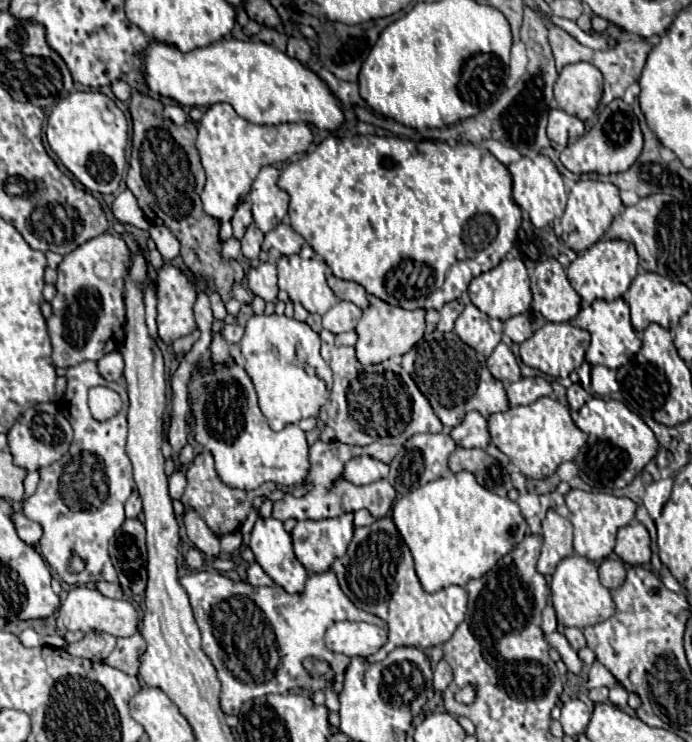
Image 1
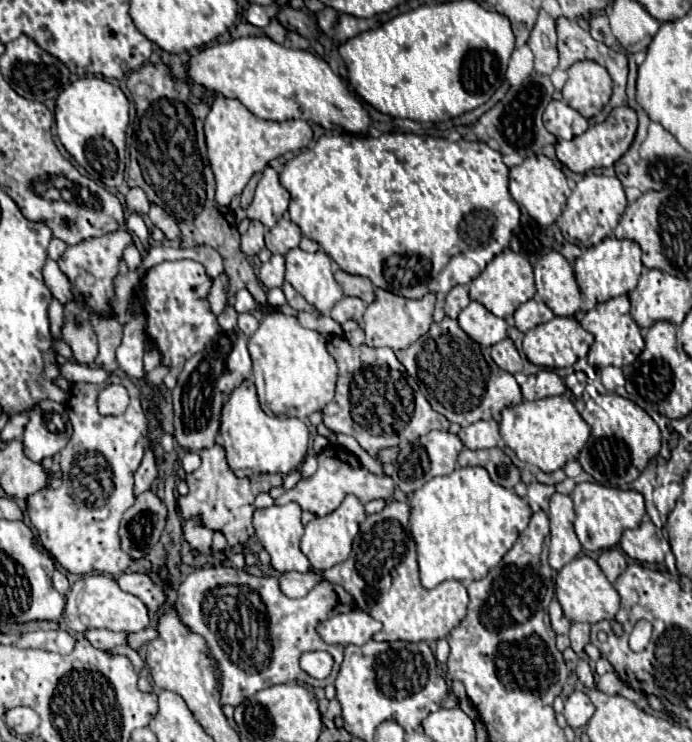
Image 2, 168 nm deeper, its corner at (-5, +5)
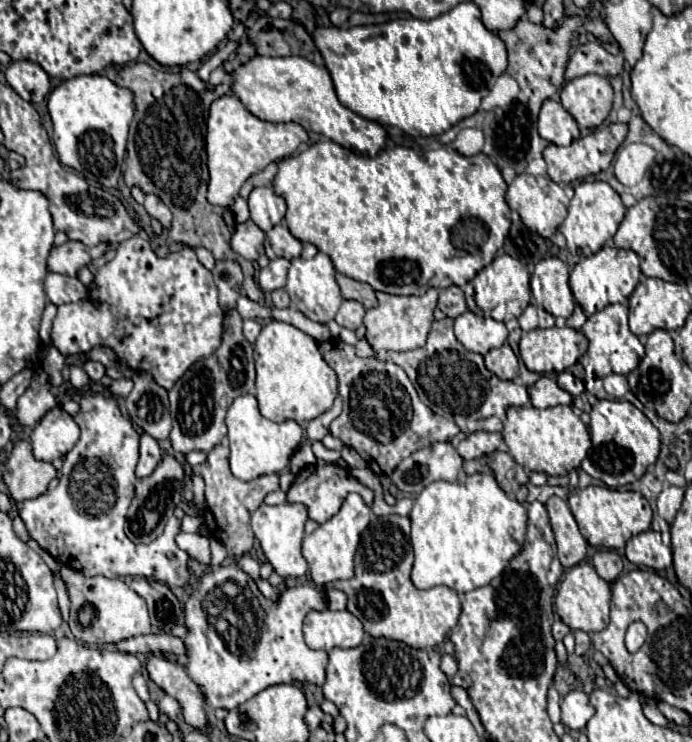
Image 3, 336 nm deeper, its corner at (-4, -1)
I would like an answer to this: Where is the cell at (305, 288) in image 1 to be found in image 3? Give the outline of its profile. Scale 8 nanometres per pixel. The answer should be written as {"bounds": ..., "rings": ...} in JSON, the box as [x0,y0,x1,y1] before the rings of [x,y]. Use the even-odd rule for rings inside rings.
{"bounds":[286,252,342,322],"rings":[[[318,252],[314,258],[310,260],[304,260],[304,258],[294,258],[292,260],[292,266],[288,270],[288,282],[286,282],[286,292],[292,300],[292,304],[304,314],[308,316],[310,320],[314,322],[328,322],[334,318],[334,314],[338,312],[340,304],[342,304],[342,294],[340,294],[340,288],[334,280],[334,266],[330,262],[330,258],[322,252]]]}

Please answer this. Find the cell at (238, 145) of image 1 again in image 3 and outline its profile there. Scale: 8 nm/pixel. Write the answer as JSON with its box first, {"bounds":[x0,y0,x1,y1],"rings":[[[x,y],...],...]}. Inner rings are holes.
{"bounds":[206,96,308,208],"rings":[[[222,96],[212,102],[206,132],[208,152],[208,202],[230,208],[238,198],[242,184],[256,172],[264,170],[272,162],[280,162],[292,156],[302,142],[308,142],[308,134],[300,124],[272,124],[252,116],[236,96]]]}

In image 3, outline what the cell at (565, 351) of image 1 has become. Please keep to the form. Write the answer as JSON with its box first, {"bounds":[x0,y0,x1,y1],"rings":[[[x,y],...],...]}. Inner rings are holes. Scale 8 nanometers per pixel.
{"bounds":[520,328,588,374],"rings":[[[536,328],[522,334],[520,358],[528,370],[538,374],[558,374],[588,350],[588,340],[580,330],[564,328]]]}

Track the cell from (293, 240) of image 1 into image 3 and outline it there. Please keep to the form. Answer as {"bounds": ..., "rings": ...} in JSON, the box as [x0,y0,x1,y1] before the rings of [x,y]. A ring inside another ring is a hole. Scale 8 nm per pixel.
{"bounds":[266,222,302,260],"rings":[[[282,222],[282,224],[276,224],[268,234],[266,234],[266,256],[270,260],[274,258],[286,258],[286,260],[292,260],[296,256],[300,256],[302,252],[302,242],[296,240],[288,226]]]}

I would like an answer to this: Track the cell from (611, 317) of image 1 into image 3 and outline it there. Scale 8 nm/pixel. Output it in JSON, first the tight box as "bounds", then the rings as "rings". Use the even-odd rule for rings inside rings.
{"bounds":[582,304,644,378],"rings":[[[610,304],[604,310],[592,314],[582,326],[582,332],[590,340],[588,352],[582,356],[586,376],[604,378],[608,374],[630,374],[640,364],[640,358],[644,358],[644,345],[628,328],[626,304]]]}

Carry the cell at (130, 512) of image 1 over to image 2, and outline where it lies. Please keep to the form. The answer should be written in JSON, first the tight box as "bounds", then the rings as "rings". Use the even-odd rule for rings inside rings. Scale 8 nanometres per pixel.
{"bounds":[135,448,157,496],"rings":[[[145,448],[145,456],[141,460],[141,466],[135,472],[135,496],[149,490],[157,478],[157,462],[155,462],[155,450]]]}

